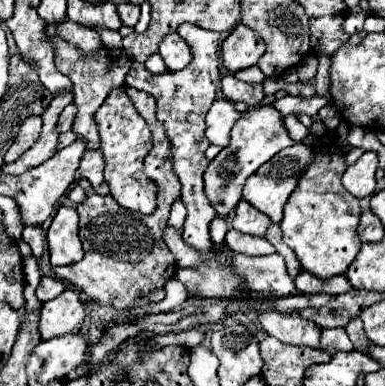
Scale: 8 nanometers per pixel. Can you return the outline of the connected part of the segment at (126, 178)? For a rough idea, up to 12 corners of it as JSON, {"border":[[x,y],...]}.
{"border":[[125,86],[97,110],[105,180],[127,210],[151,214],[143,162],[153,136]]}

